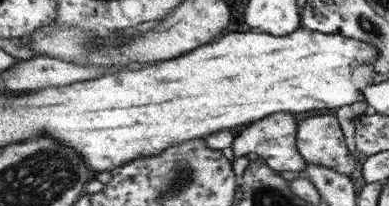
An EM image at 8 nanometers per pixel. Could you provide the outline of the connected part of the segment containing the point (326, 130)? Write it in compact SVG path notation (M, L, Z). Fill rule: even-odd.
M317 112L302 120L297 127L297 148L308 164L326 166L347 176L356 167L335 115Z

